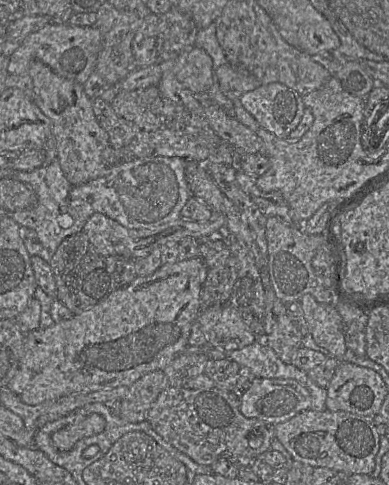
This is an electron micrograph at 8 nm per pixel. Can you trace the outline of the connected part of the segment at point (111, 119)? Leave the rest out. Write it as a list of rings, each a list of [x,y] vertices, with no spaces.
[[[99,96],[92,98],[92,109],[99,125],[108,134],[113,148],[128,145],[140,131],[134,123],[118,116],[110,104]]]

